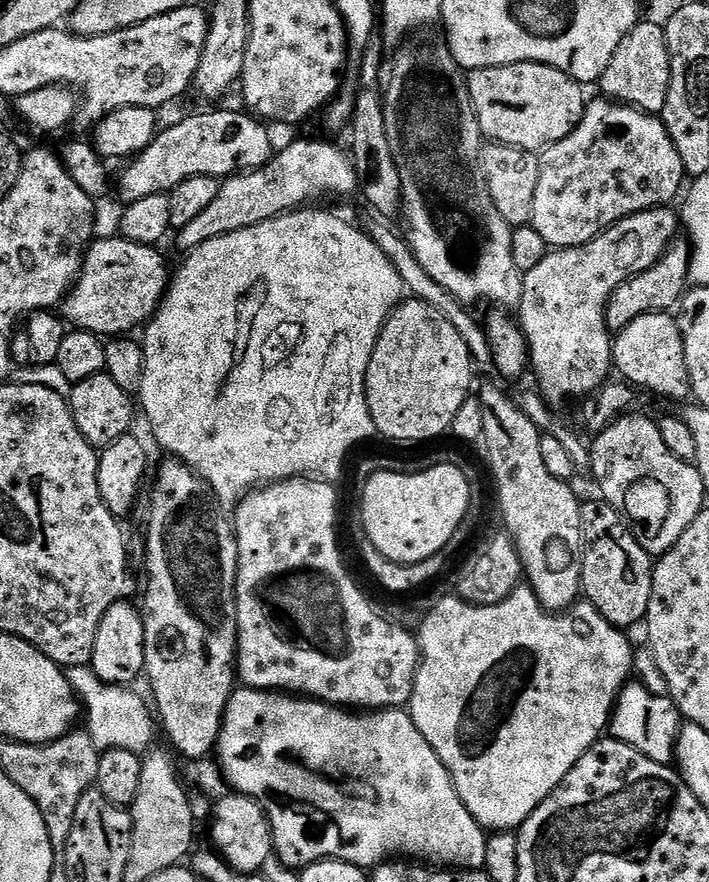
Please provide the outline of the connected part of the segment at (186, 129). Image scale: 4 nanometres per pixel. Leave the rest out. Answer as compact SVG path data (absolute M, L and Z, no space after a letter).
M239 111L200 112L169 128L161 127L144 150L131 157L132 165L125 170L124 177L120 180L121 186L132 198L153 196L167 193L171 184L180 184L185 178L224 178L224 175L232 171L235 173L237 169L256 169L267 164L274 149L272 150L272 140L268 137L267 130L263 128L265 125L255 115Z

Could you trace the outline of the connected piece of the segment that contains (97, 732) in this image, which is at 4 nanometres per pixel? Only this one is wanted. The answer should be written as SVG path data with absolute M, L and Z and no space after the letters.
M88 666L69 667L66 675L82 709L83 727L88 733L88 739L97 749L121 748L139 753L140 746L146 746L153 740L156 724L151 709L149 705L147 708L138 693L131 692L131 687L102 682Z

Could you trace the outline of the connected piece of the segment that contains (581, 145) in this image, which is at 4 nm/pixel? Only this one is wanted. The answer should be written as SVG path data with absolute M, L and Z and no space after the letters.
M589 99L571 131L560 140L548 144L539 153L540 168L538 164L528 218L531 228L544 239L545 245L553 249L583 244L586 237L595 233L598 226L609 218L639 212L643 208L664 206L672 202L668 200L681 195L680 183L684 180L686 169L674 142L668 137L663 119L659 115L633 108L631 104L599 99Z

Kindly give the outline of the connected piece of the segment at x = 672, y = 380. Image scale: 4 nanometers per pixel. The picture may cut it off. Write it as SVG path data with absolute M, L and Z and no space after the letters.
M667 311L644 312L615 333L612 341L612 362L629 385L637 384L656 396L680 396L689 391L688 367L684 357L680 327Z

